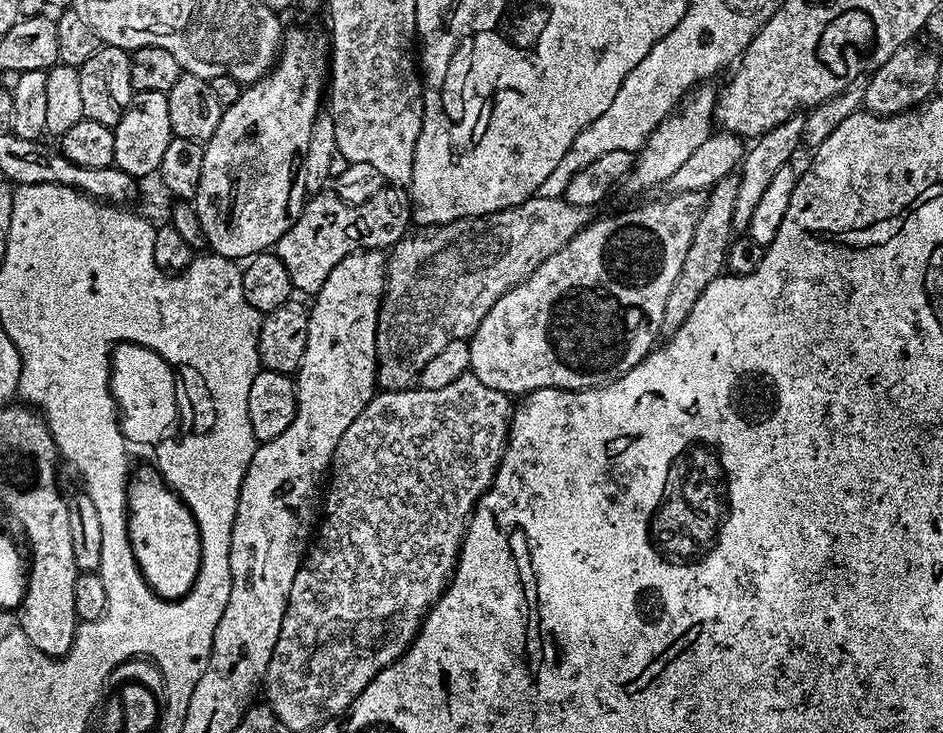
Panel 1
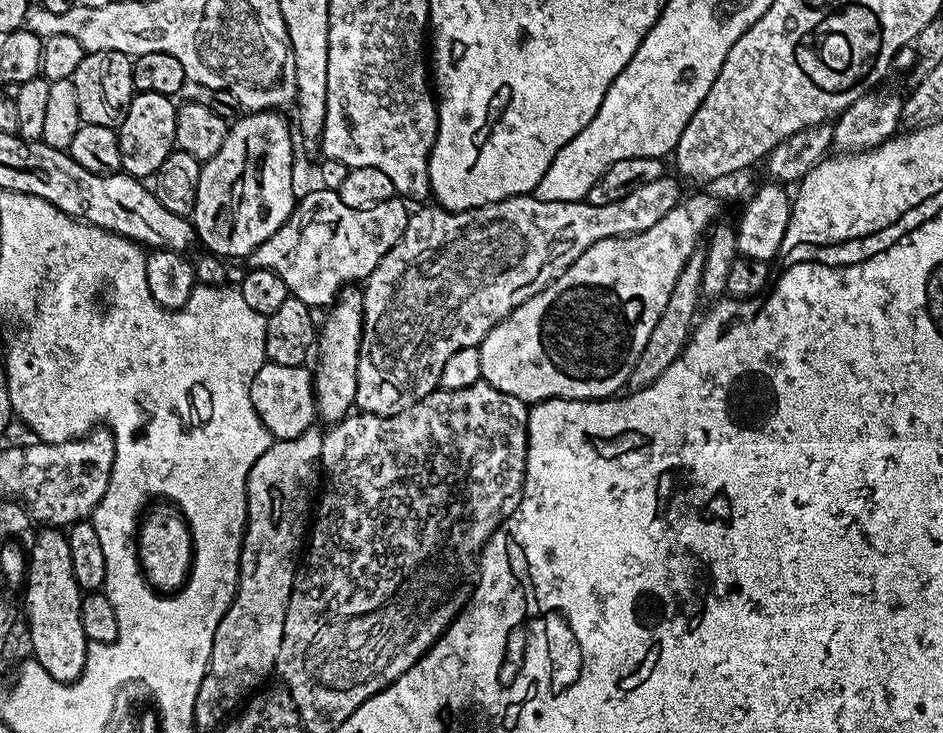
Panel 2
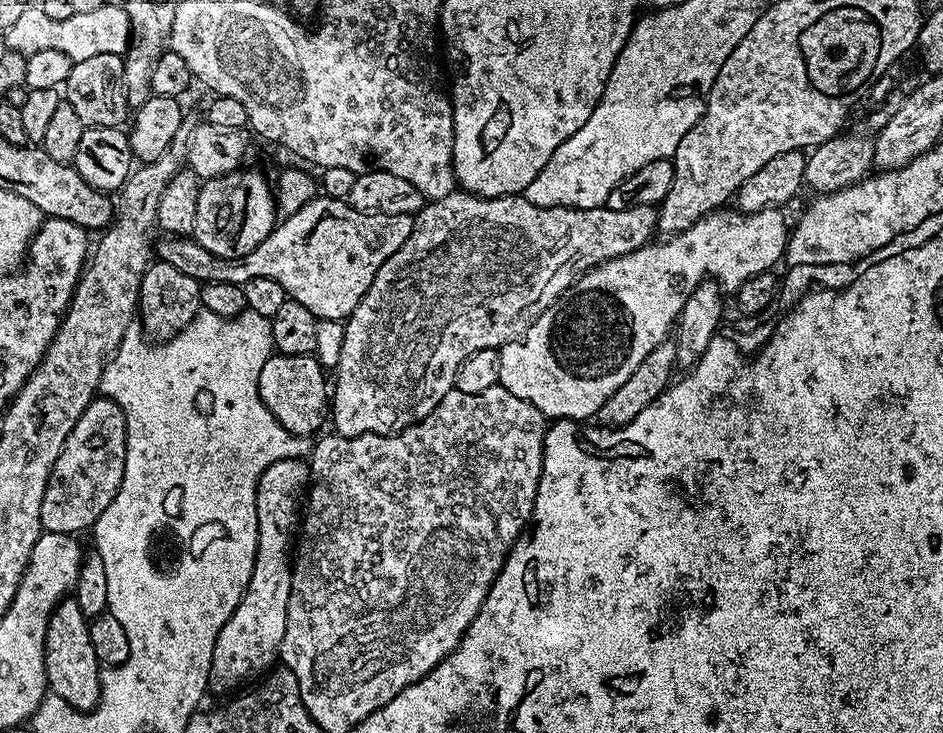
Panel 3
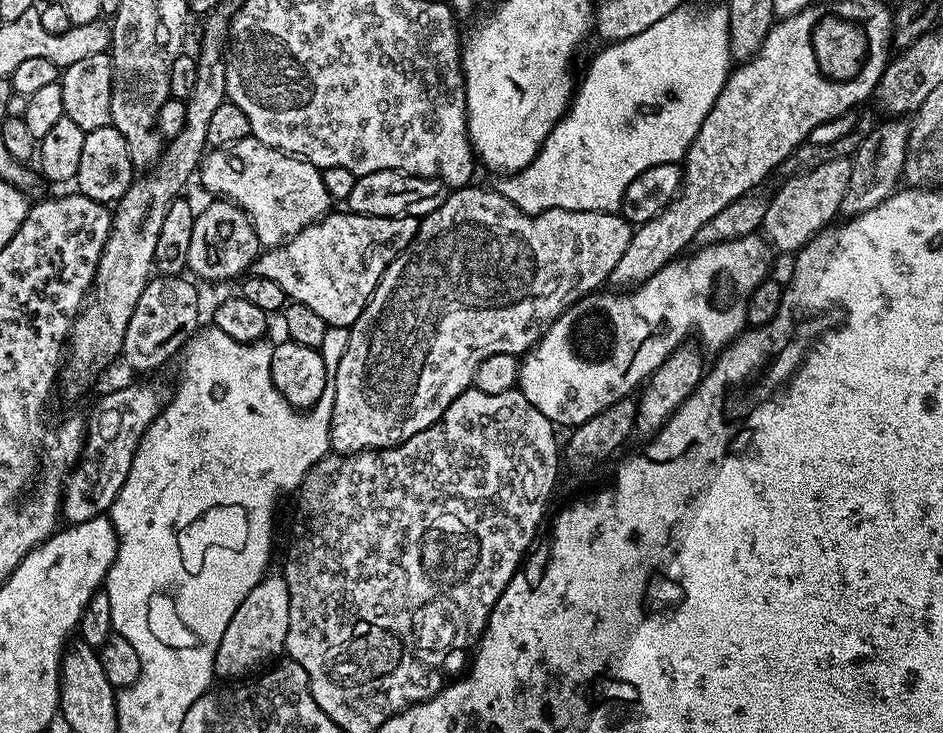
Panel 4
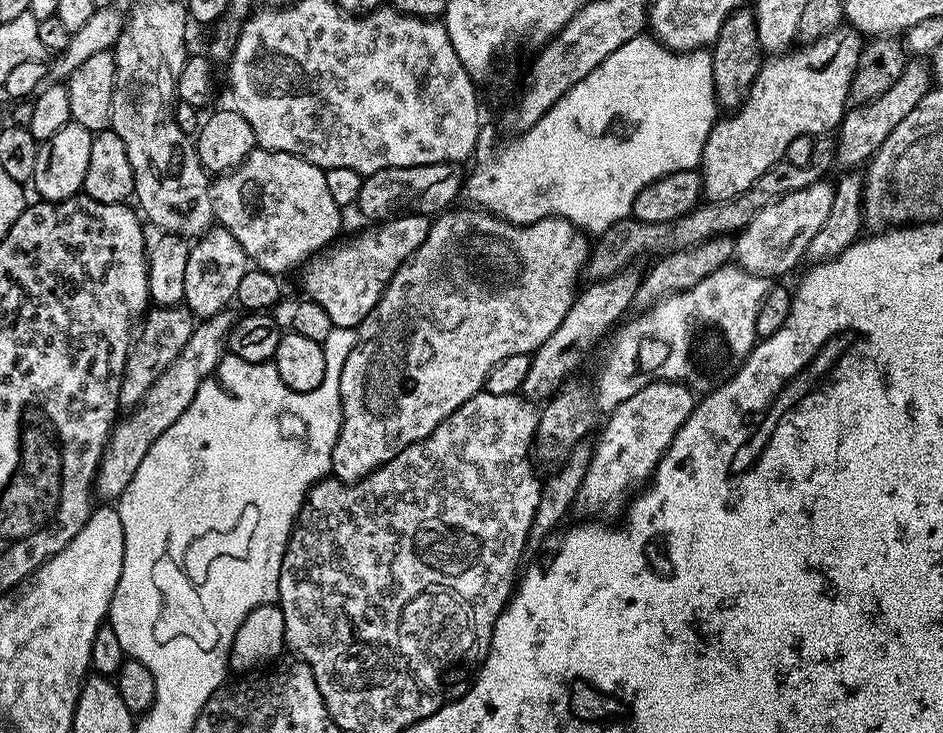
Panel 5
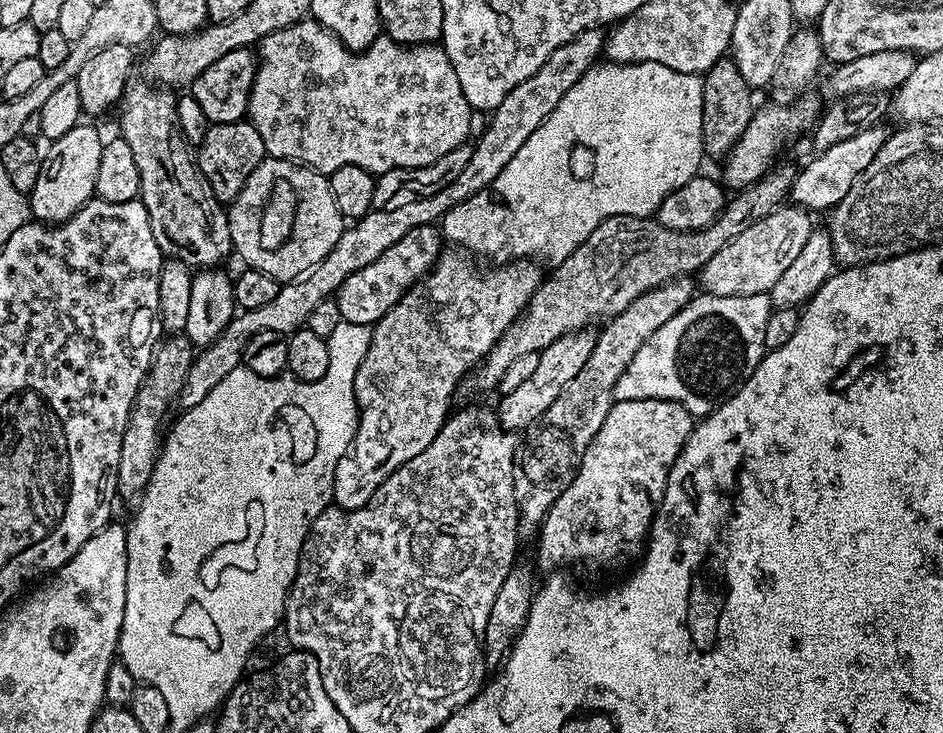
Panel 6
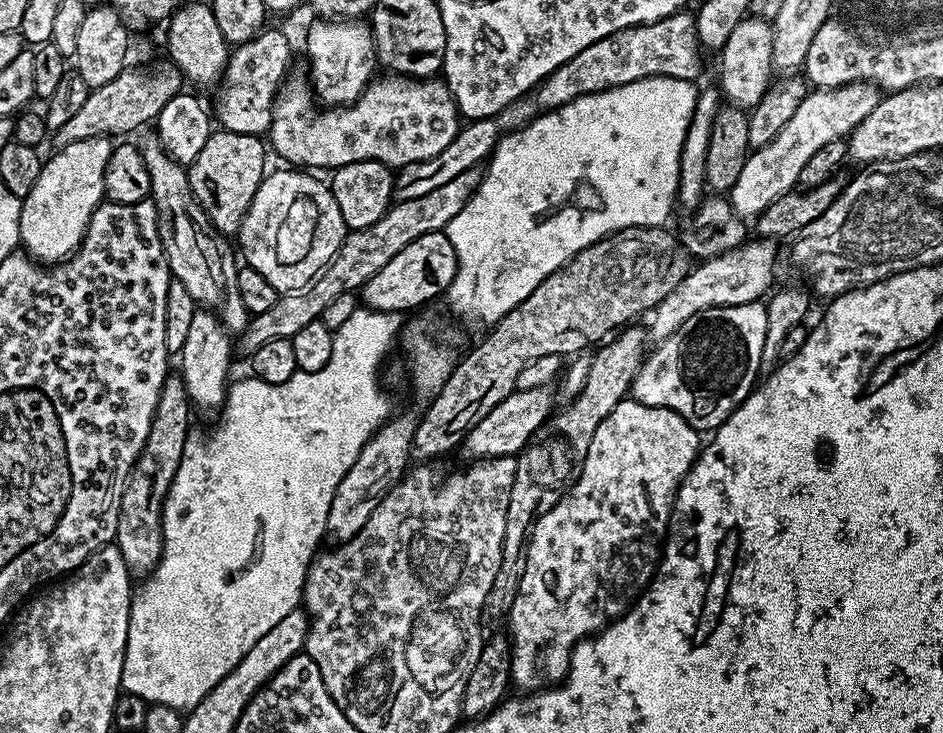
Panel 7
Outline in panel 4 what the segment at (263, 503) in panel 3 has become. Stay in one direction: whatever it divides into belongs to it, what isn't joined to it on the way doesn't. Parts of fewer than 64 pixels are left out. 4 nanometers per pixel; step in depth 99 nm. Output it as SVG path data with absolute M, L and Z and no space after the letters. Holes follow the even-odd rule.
M283 575L263 576L258 586L254 586L254 590L246 594L242 606L234 610L234 618L230 618L230 626L226 626L226 634L222 634L222 642L218 642L218 654L214 658L215 675L219 679L220 676L224 679L221 681L236 682L241 678L251 677L261 666L283 657L286 630L289 626L290 594Z

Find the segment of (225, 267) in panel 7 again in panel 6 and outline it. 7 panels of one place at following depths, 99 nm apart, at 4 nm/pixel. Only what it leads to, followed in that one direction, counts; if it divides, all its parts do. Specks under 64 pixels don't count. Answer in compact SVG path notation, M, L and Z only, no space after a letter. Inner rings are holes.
M144 78L133 79L124 90L124 99L120 101L119 135L130 146L134 154L134 163L138 165L140 175L139 199L146 206L150 214L150 230L154 230L154 238L158 242L160 251L165 257L186 262L193 270L212 270L229 255L234 249L230 238L227 211L222 207L221 200L216 197L210 182L200 172L197 153L193 145L188 143L180 132L180 125L176 123L177 97L167 87L149 83Z

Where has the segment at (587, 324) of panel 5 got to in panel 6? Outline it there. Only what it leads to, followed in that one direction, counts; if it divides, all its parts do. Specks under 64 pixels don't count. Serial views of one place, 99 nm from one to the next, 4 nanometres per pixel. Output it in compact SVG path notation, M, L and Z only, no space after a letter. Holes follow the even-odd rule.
M591 327L581 328L579 332L566 334L541 350L538 367L534 369L531 378L522 382L522 386L517 386L512 393L499 397L498 415L503 428L527 430L542 414L546 414L546 410L550 410L554 398L558 398L558 394L562 394L562 390L566 390L566 386L570 386L570 381L578 375L578 370L586 366L590 350L594 350L596 345L597 333L592 331Z

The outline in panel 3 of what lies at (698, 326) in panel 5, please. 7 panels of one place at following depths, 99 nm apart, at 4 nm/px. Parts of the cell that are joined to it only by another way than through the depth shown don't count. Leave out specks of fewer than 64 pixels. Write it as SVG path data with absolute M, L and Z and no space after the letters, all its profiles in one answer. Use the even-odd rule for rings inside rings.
M779 207L763 208L757 212L742 212L739 210L717 210L709 212L703 216L698 222L694 222L694 226L690 226L686 230L676 233L675 236L669 236L661 239L661 244L657 242L649 242L643 248L634 250L625 256L619 256L613 260L603 260L601 264L595 264L588 272L582 273L576 281L571 284L555 302L544 311L530 327L528 327L523 336L518 340L512 340L509 344L504 344L498 350L500 353L500 361L498 362L498 374L500 375L499 387L510 390L510 394L514 394L514 398L522 398L526 402L530 402L535 408L541 412L546 418L552 420L578 420L587 421L589 418L595 417L596 411L603 406L606 398L610 398L610 394L614 394L614 390L618 390L618 386L622 386L622 382L626 382L626 378L630 378L630 374L634 374L638 362L642 362L642 358L646 358L646 354L650 354L650 350L654 350L654 346L658 346L663 340L669 339L670 333L673 331L676 320L680 316L682 306L686 302L686 298L690 298L690 294L694 290L694 286L698 286L706 278L711 278L720 285L725 293L735 293L737 288L742 286L742 282L746 282L746 278L754 278L754 274L762 274L763 272L771 272L777 266L779 260L785 259L788 251L788 238L790 235L790 224L784 221L784 216Z

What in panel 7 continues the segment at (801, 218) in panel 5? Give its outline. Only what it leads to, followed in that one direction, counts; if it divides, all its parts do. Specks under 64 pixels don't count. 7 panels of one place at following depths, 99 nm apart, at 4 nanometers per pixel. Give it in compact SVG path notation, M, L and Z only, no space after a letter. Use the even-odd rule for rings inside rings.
M752 238L726 254L699 261L692 271L684 275L682 282L678 282L678 286L674 286L674 290L670 290L670 294L666 294L666 298L662 298L660 305L654 309L651 319L653 318L652 332L656 335L655 339L657 341L666 339L675 328L682 326L682 322L686 322L686 318L702 310L757 303L773 287L776 248L778 248L777 241Z

